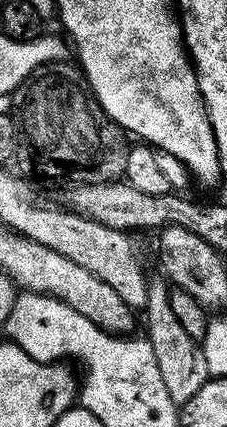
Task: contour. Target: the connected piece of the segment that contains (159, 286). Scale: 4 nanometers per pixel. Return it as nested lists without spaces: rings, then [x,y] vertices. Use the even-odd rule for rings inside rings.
[[[155,277],[149,283],[147,292],[147,304],[143,307],[145,314],[145,330],[151,348],[155,352],[155,364],[159,364],[159,373],[163,376],[163,384],[167,387],[167,393],[171,400],[178,404],[184,404],[203,388],[205,382],[210,381],[207,361],[199,345],[198,339],[187,336],[183,324],[175,317],[171,308],[170,287],[164,277]]]

